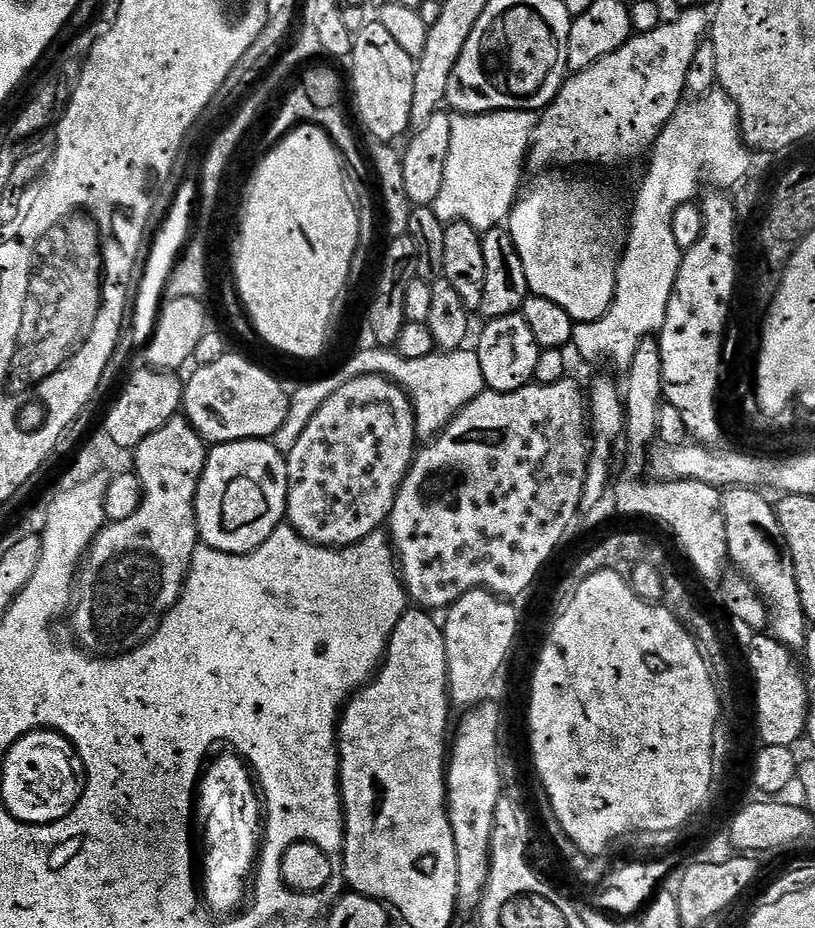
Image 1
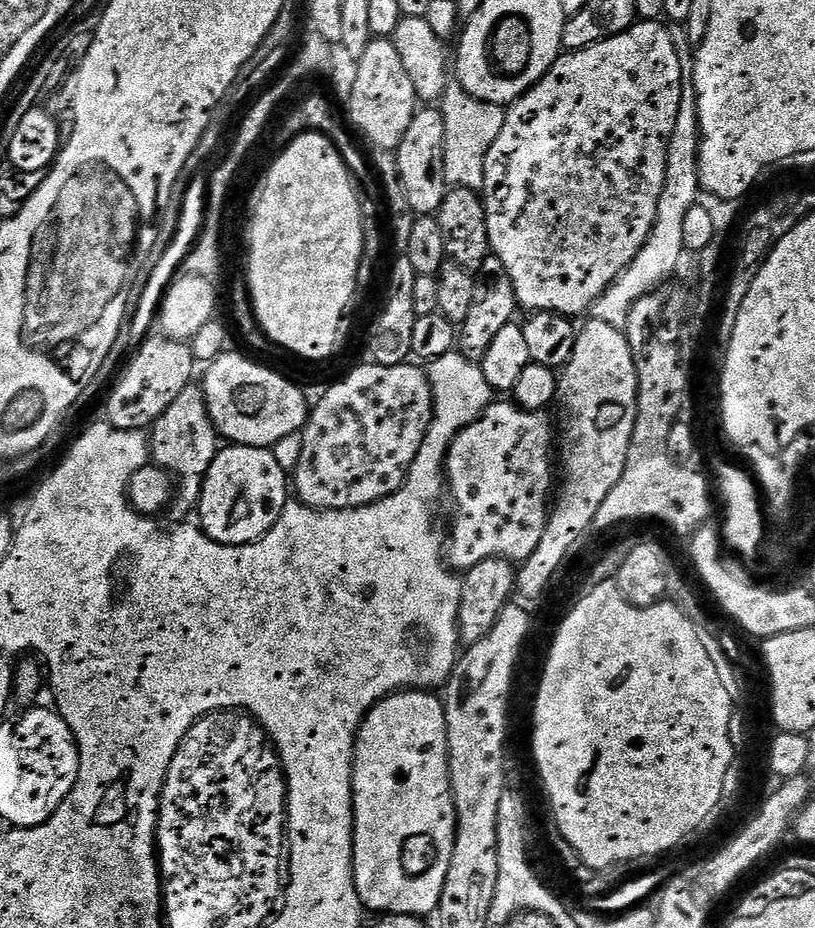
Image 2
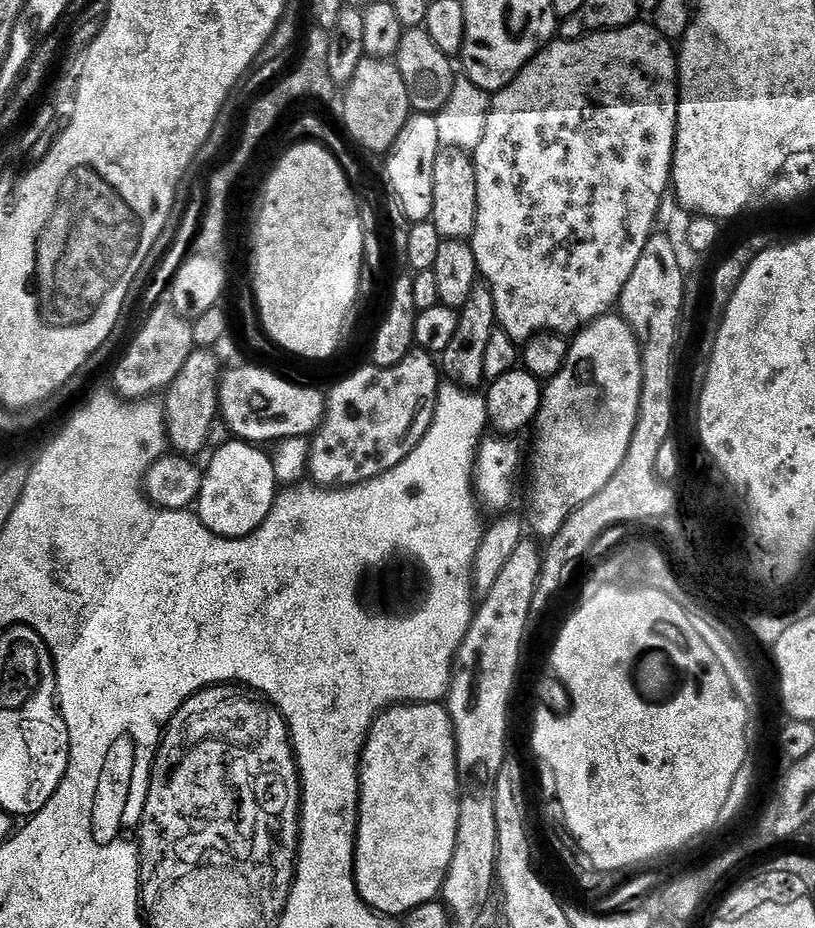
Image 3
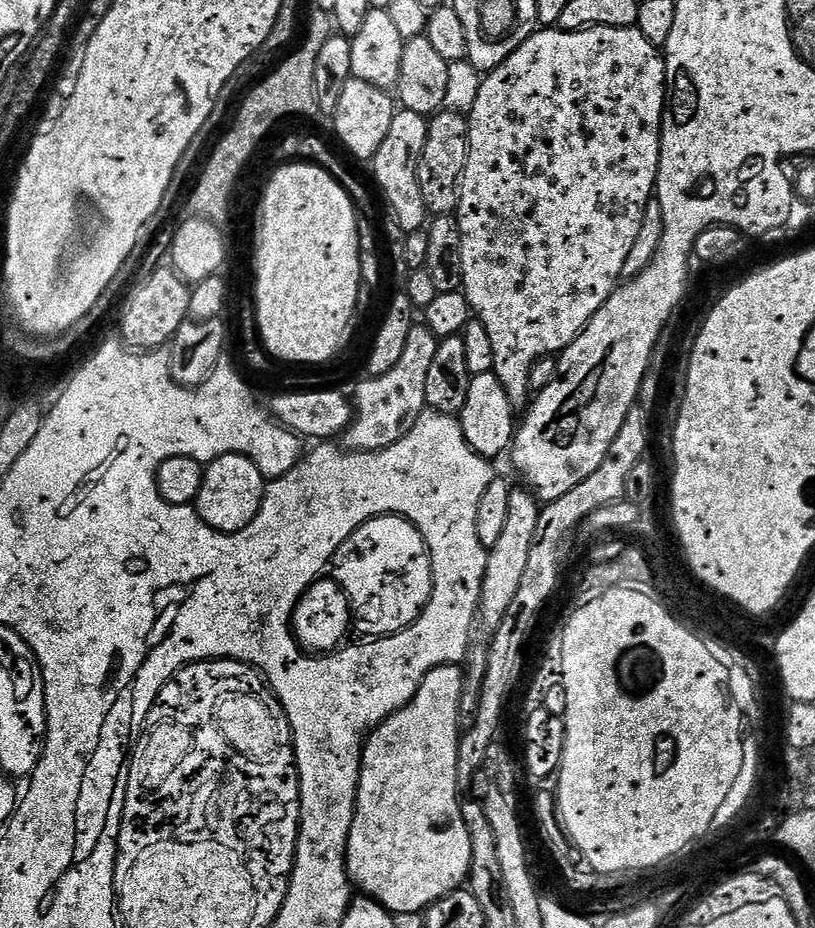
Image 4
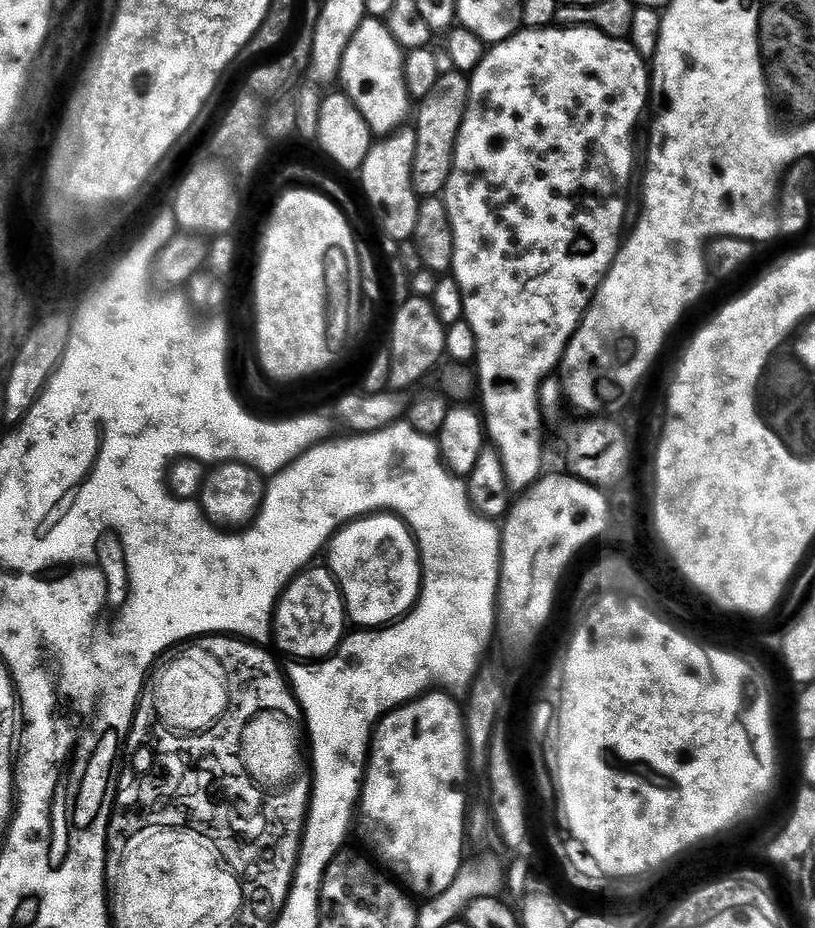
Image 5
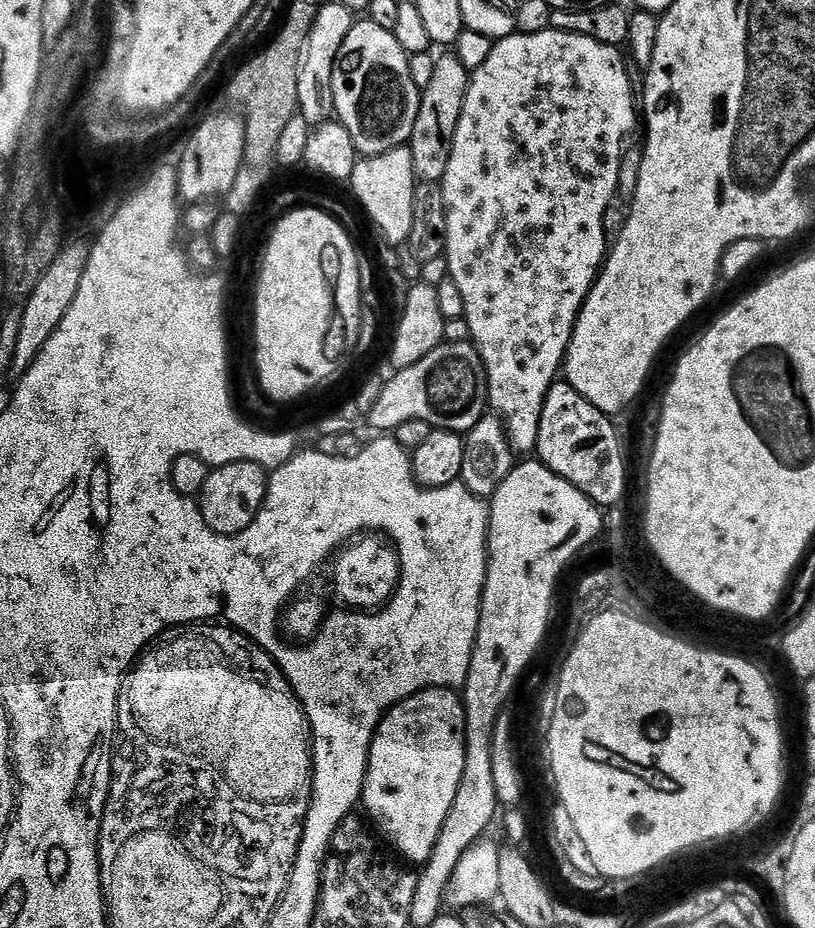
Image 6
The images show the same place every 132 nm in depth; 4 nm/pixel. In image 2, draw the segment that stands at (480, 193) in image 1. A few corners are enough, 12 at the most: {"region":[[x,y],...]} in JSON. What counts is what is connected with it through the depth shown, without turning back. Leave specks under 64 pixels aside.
{"region":[[449,79],[444,178],[483,189],[484,158],[504,125],[495,104]]}

